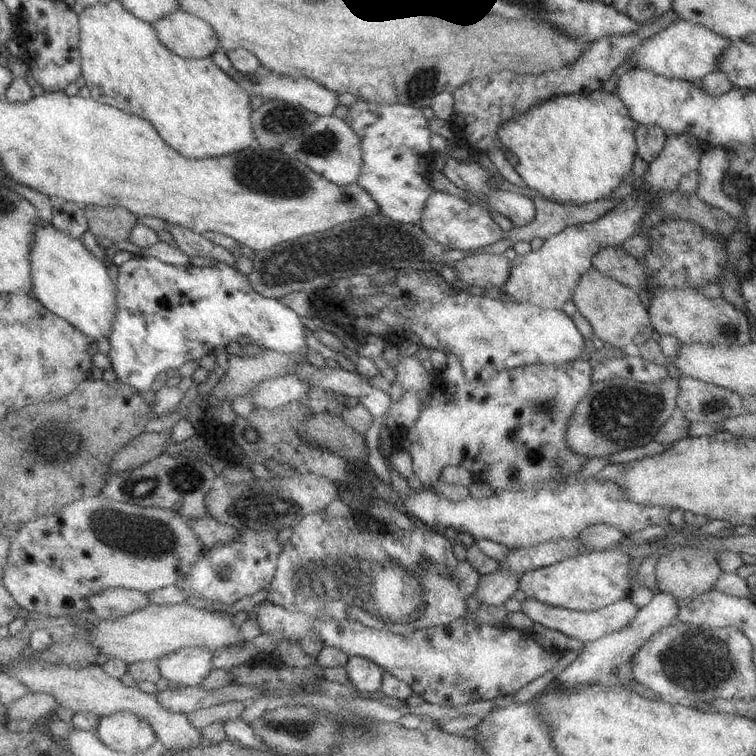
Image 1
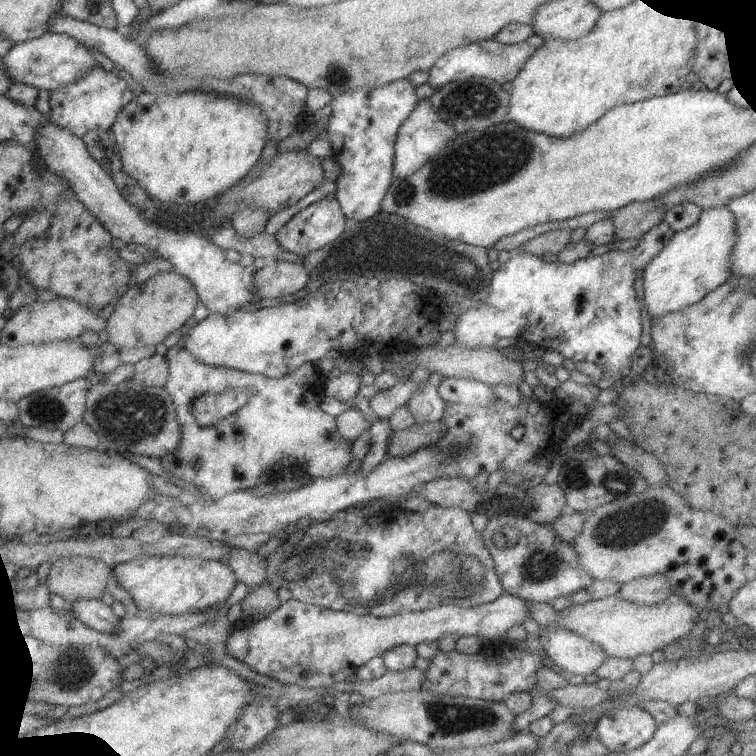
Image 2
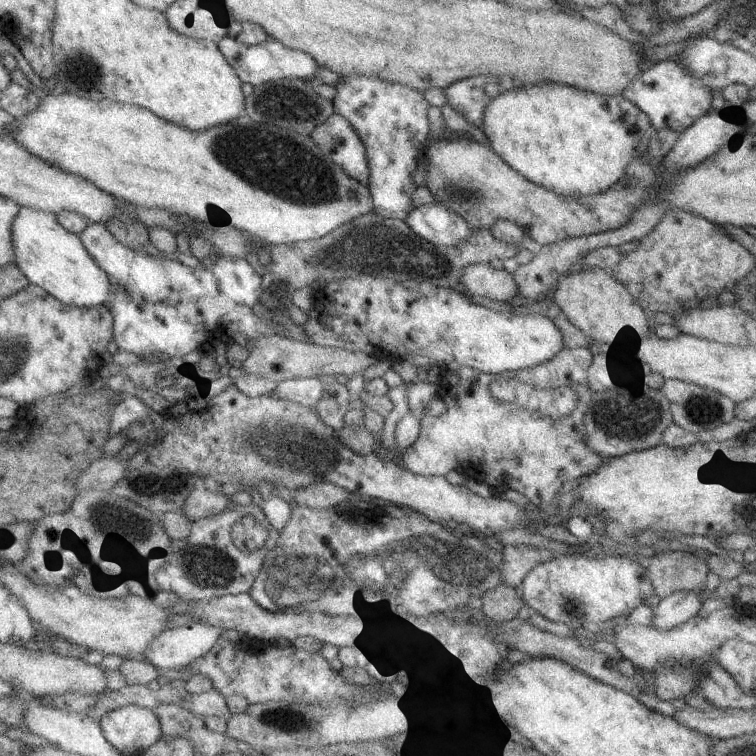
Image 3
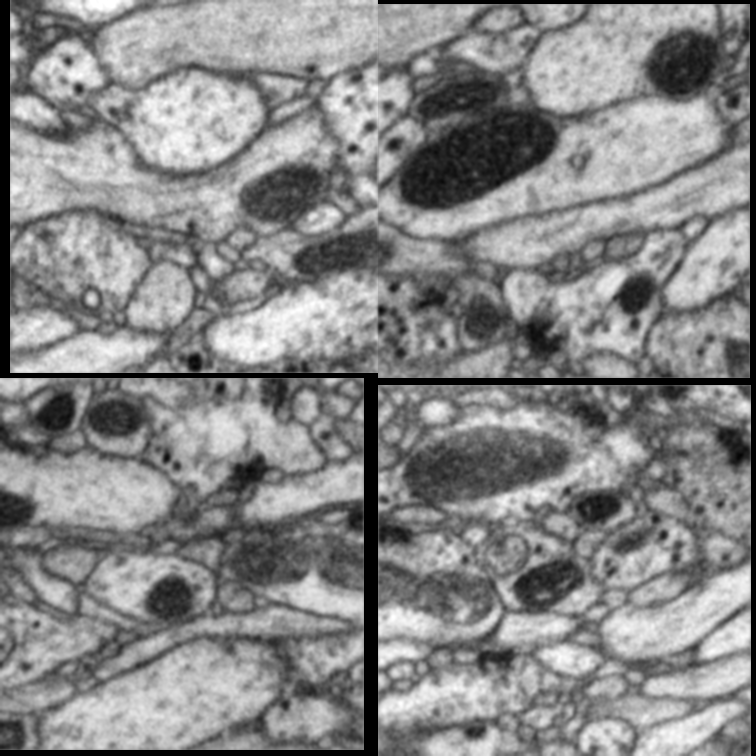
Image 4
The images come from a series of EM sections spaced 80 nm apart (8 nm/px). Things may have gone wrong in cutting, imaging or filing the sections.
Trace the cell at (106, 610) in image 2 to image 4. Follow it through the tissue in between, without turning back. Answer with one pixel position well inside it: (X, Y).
(61, 595)

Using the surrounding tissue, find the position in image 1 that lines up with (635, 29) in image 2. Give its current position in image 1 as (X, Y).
(132, 39)

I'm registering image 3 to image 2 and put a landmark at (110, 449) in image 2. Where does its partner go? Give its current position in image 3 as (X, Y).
(645, 449)

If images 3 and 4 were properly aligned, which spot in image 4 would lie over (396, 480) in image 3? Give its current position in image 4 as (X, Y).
(336, 481)

